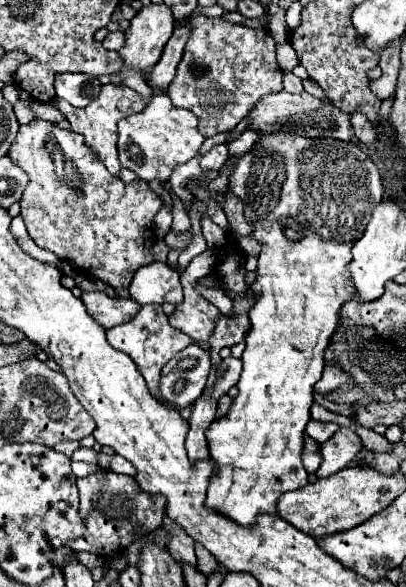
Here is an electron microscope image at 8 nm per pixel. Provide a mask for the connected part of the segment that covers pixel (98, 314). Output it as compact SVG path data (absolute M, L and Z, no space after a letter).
M83 292L81 302L85 304L89 316L95 318L105 330L133 320L141 308L141 304L137 304L133 298L109 298L105 292Z

